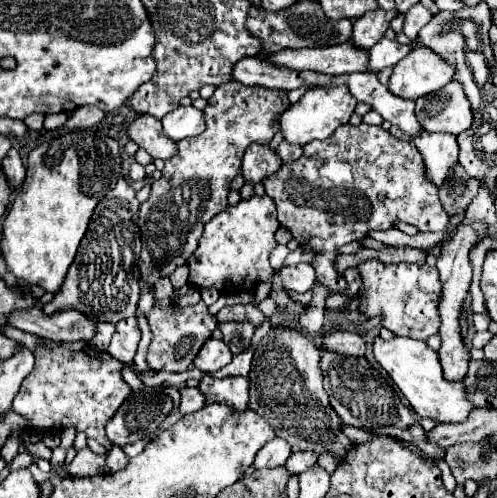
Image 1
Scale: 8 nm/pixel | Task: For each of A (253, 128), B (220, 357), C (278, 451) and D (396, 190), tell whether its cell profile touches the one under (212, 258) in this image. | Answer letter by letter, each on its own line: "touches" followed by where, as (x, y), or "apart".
A: touches (203, 231)
B: apart
C: apart
D: touches (275, 207)

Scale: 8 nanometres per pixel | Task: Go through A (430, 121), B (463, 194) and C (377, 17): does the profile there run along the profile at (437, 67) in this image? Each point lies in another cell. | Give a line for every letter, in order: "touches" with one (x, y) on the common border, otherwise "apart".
A: touches (433, 91)
B: apart
C: apart

